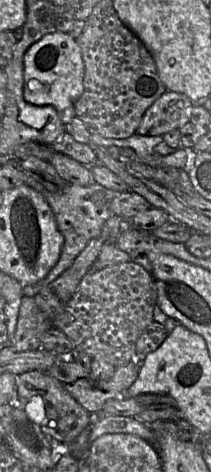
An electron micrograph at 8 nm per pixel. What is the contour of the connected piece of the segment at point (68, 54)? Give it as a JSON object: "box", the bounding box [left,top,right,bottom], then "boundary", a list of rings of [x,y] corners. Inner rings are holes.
{"box":[23,32,85,125],"boundary":[[[66,32],[46,34],[24,55],[23,97],[35,106],[53,106],[64,125],[75,117],[75,102],[84,91],[85,65],[76,39]]]}

